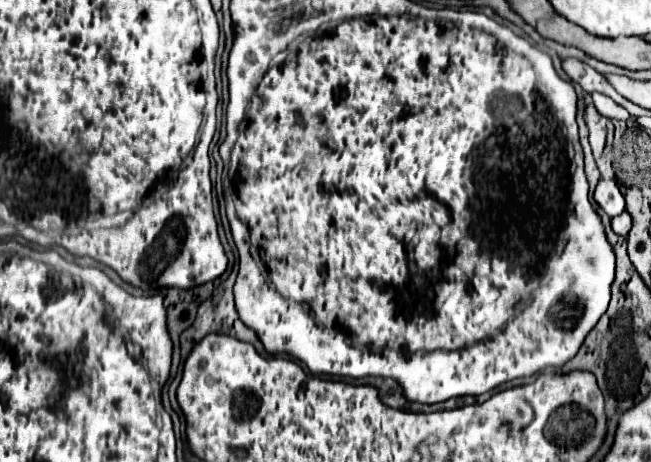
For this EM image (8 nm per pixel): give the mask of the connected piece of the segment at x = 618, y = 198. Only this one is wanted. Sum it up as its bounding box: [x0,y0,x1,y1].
[594,180,626,218]

